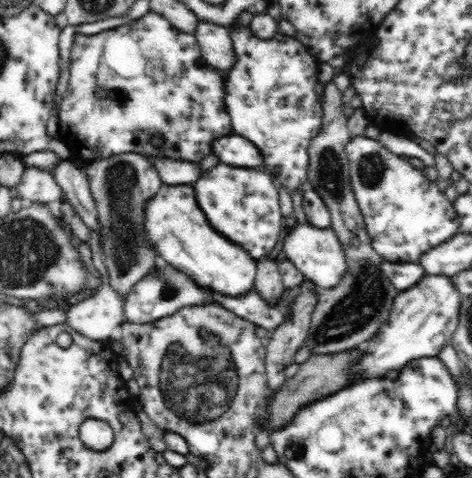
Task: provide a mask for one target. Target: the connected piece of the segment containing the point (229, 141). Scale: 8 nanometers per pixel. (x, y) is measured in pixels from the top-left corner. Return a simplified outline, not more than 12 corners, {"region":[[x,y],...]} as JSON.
{"region":[[232,133],[212,142],[229,166],[264,169],[260,150]]}

